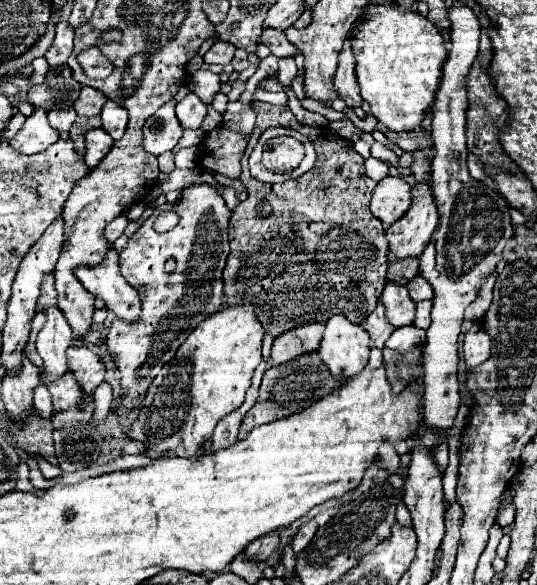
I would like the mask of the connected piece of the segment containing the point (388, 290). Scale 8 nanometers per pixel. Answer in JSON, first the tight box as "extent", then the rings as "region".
{"extent":[381,280,415,326],"region":[[[389,280],[383,288],[381,302],[385,306],[385,316],[393,326],[407,326],[413,324],[415,318],[415,302],[411,300],[407,286],[401,282]]]}

